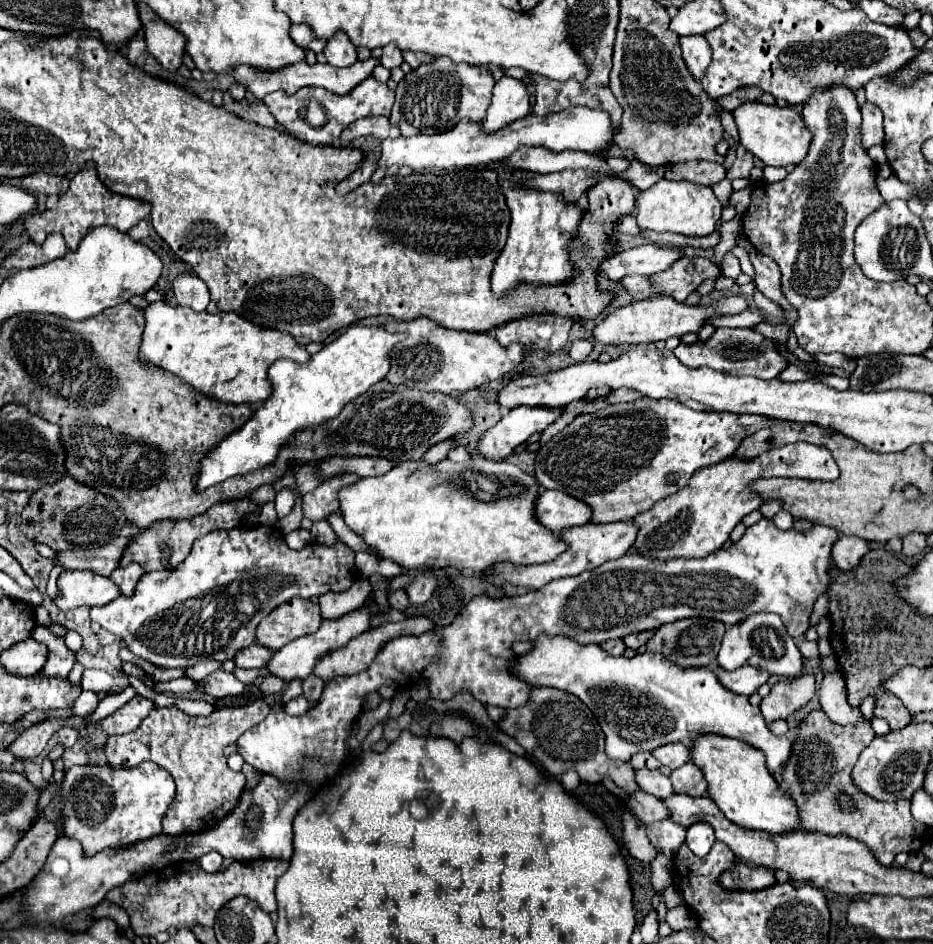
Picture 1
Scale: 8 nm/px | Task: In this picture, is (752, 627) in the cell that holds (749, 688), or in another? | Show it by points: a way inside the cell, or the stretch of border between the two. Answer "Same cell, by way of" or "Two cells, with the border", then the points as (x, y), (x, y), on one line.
Two cells, with the border (716, 665), (728, 671), (735, 671), (744, 665), (752, 665), (752, 667), (767, 671), (771, 676)

